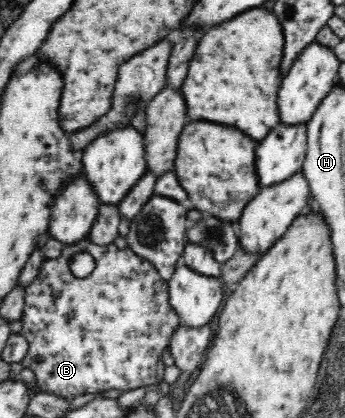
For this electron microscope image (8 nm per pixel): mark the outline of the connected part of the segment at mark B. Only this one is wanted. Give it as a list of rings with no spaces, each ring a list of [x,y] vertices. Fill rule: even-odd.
[[[88,237],[83,238],[77,245],[63,247],[58,257],[45,259],[32,284],[25,288],[24,310],[20,322],[22,329],[18,332],[18,335],[22,335],[29,346],[26,357],[21,361],[23,369],[34,372],[40,387],[39,393],[54,394],[69,402],[80,395],[96,394],[110,390],[116,390],[124,394],[159,382],[157,378],[158,359],[161,358],[162,352],[169,346],[171,336],[173,335],[172,330],[180,325],[180,319],[178,319],[176,311],[168,303],[168,283],[162,281],[162,277],[158,275],[158,271],[156,271],[152,263],[138,259],[138,255],[134,255],[134,252],[130,251],[130,247],[127,247],[125,250],[119,250],[114,243],[105,247],[99,247],[92,243]],[[84,252],[91,254],[95,258],[95,269],[88,278],[76,278],[76,276],[72,275],[68,266],[74,254]],[[38,356],[42,357],[40,364],[36,362]]]

